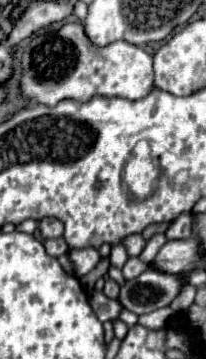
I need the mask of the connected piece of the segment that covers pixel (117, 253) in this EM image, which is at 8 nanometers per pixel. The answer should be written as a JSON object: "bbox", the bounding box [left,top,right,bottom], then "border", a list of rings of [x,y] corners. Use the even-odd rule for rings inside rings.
{"bbox":[110,245,128,269],"border":[[[114,245],[114,247],[112,247],[112,253],[110,253],[110,263],[112,263],[114,267],[122,269],[122,265],[126,263],[126,259],[128,259],[126,249],[124,249],[122,245]]]}

